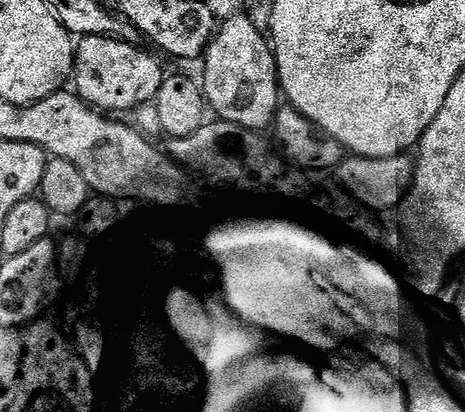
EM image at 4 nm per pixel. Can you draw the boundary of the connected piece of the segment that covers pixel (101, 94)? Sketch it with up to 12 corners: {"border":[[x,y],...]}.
{"border":[[84,34],[70,77],[85,104],[128,108],[160,83],[160,60]]}

